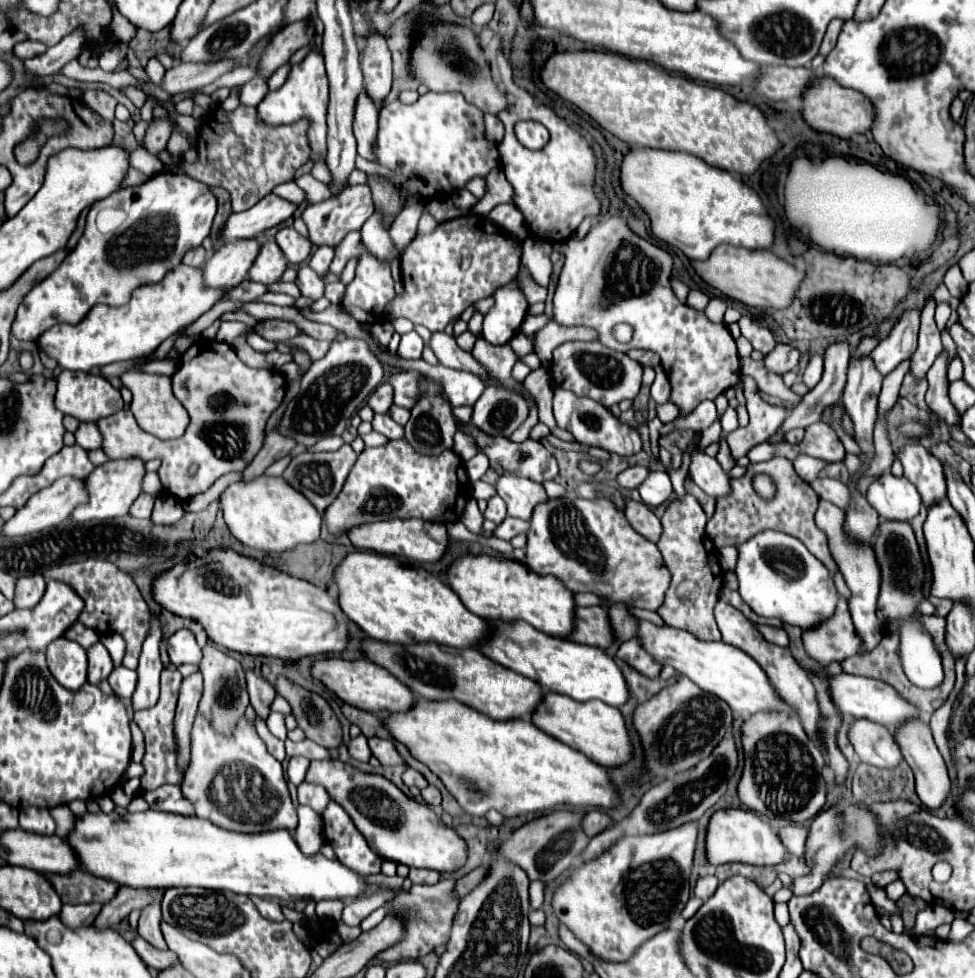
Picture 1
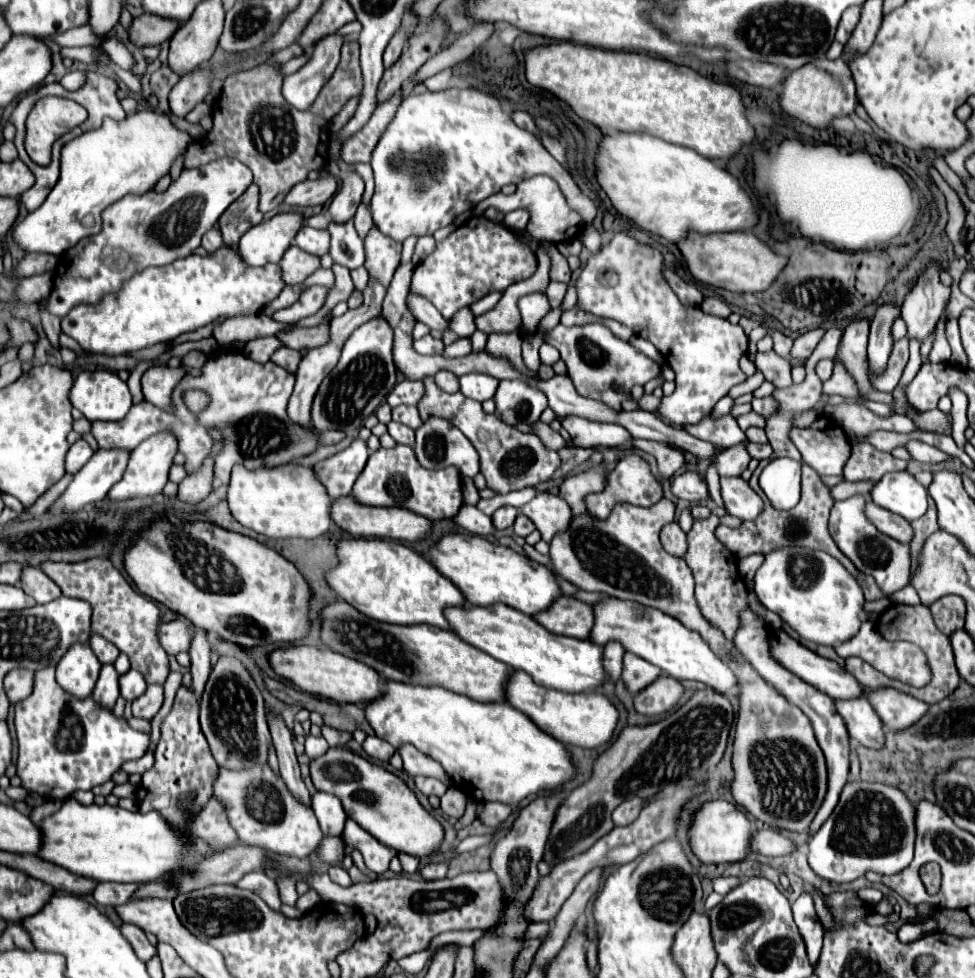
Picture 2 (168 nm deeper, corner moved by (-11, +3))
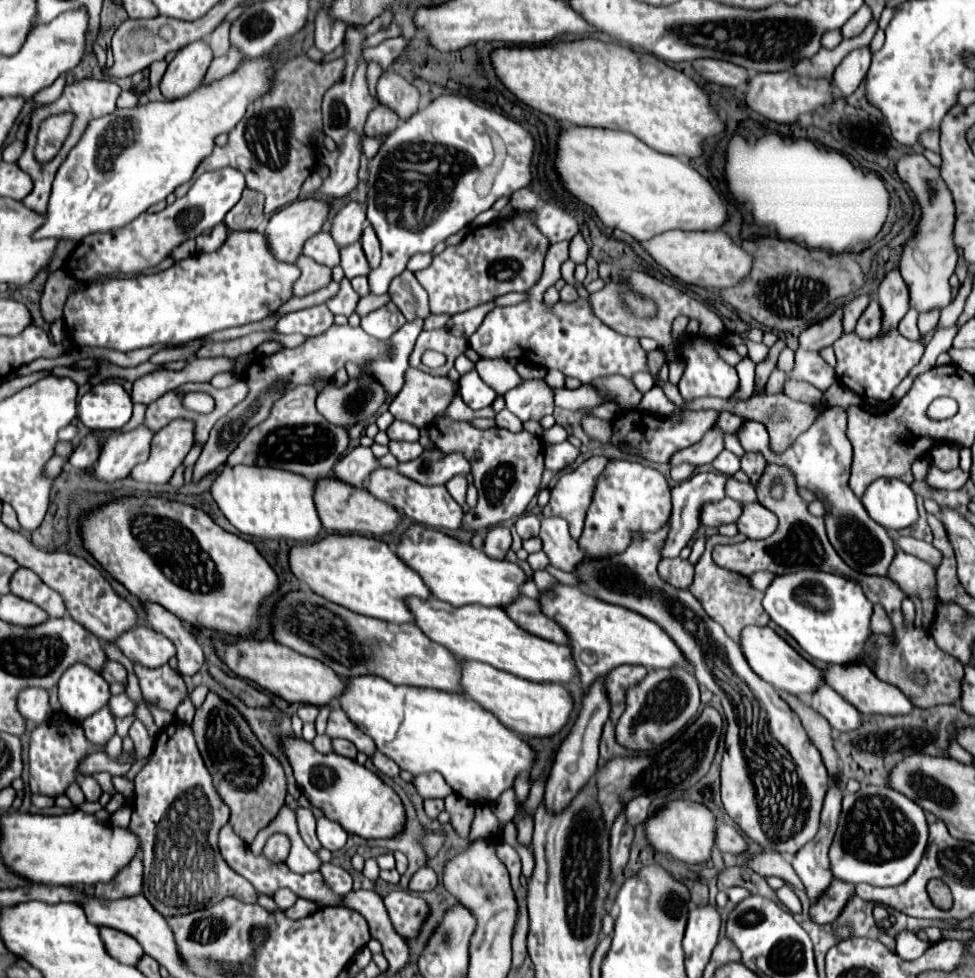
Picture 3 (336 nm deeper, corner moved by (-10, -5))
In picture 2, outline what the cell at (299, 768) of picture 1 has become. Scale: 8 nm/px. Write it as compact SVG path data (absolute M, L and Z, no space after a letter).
M306 736L306 754L308 758L314 758L314 756L322 756L326 750L328 750L328 742L322 738L322 736Z

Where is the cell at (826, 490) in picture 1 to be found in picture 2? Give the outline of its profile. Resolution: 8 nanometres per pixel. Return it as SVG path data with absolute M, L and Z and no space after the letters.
M872 500L866 502L866 516L870 518L870 522L880 530L884 532L886 536L892 536L894 540L902 542L902 544L910 544L912 538L914 538L914 530L912 526L900 518L898 514L892 514L880 506L876 506Z

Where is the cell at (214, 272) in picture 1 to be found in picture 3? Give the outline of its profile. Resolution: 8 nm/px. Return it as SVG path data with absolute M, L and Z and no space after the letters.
M297 200L295 204L277 210L267 228L267 244L279 262L293 264L307 238L317 234L329 214L329 206L319 200Z

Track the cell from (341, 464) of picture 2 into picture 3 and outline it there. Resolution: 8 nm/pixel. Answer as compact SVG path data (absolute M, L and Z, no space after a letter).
M357 446L335 464L335 468L331 470L329 476L335 480L341 480L345 484L351 484L355 488L361 488L365 484L365 480L369 478L369 474L375 470L375 466L377 466L377 462L375 462L371 448Z

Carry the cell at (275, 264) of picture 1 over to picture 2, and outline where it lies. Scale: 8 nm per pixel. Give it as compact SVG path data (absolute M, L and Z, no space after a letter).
M292 244L284 254L284 258L280 260L280 268L286 284L300 284L320 268L320 258Z

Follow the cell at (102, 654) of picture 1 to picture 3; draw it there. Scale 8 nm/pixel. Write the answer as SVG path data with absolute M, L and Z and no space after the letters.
M103 706L93 716L83 720L85 736L95 744L107 744L107 740L115 734L115 718L109 706Z

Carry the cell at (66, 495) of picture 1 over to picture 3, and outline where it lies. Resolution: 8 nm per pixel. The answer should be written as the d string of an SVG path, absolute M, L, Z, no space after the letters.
M141 424L137 430L127 434L113 434L105 448L101 450L101 456L95 464L93 476L99 482L113 484L117 480L123 480L129 476L133 466L147 460L149 456L149 444L153 434Z

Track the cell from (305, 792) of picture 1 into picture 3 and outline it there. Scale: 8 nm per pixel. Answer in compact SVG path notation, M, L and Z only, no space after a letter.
M327 816L317 818L317 838L319 838L323 848L327 848L331 852L341 850L345 846L345 842L347 842L347 836L349 834L335 820L331 820Z

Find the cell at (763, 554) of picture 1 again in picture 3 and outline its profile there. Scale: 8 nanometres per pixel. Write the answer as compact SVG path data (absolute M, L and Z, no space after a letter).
M803 568L775 576L765 590L763 608L771 620L791 634L797 644L815 660L829 664L853 662L871 636L869 618L873 604L865 598L861 586L839 574Z

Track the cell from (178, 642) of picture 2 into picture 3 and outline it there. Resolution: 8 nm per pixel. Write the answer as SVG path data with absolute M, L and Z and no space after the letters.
M143 624L131 632L125 632L117 644L129 660L135 660L149 668L163 666L169 662L169 658L175 656L175 646L171 640Z

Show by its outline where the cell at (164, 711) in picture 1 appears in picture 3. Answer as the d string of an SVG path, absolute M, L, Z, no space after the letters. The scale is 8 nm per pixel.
M177 720L171 722L157 734L149 764L135 776L135 806L129 824L143 844L143 896L165 918L211 906L225 896L235 896L241 902L257 902L255 888L243 876L233 872L219 854L217 832L227 820L229 808L223 804L223 800L219 800L219 794L215 794L211 774L199 756L191 726Z

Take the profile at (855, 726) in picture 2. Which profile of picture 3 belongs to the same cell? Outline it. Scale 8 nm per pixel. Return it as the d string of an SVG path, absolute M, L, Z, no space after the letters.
M827 684L811 694L811 708L827 718L831 728L837 732L853 732L861 724L859 710L853 704L847 704L847 700Z

